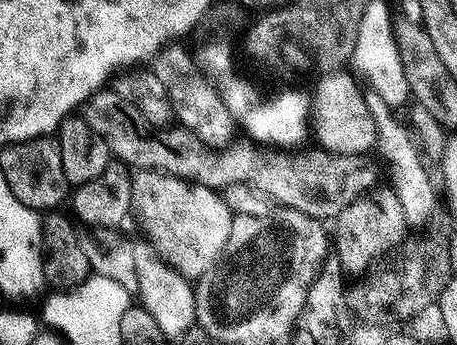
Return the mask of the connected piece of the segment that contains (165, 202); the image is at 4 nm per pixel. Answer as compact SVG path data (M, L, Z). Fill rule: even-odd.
M138 170L131 177L132 184L132 207L133 217L138 217L142 225L145 241L153 246L154 251L166 261L180 276L191 280L202 278L218 263L218 259L226 250L228 236L232 236L232 224L234 223L235 211L230 211L228 203L222 199L223 195L217 190L209 190L195 182L186 182L171 174L161 174L159 170Z

